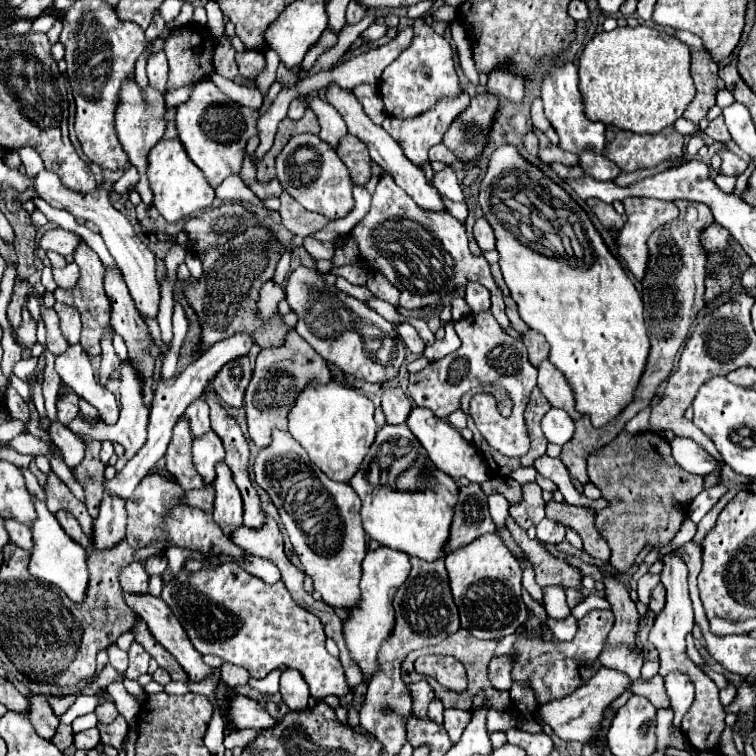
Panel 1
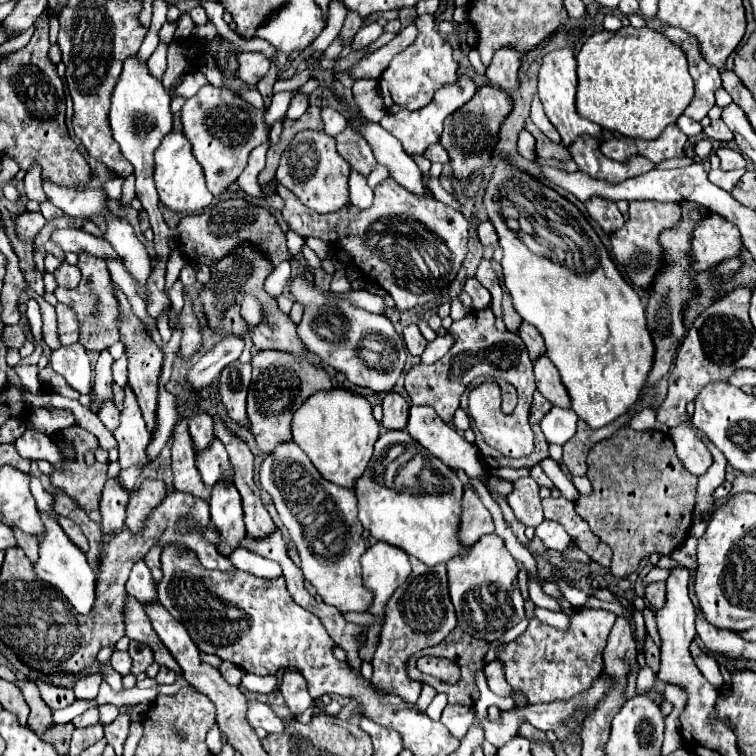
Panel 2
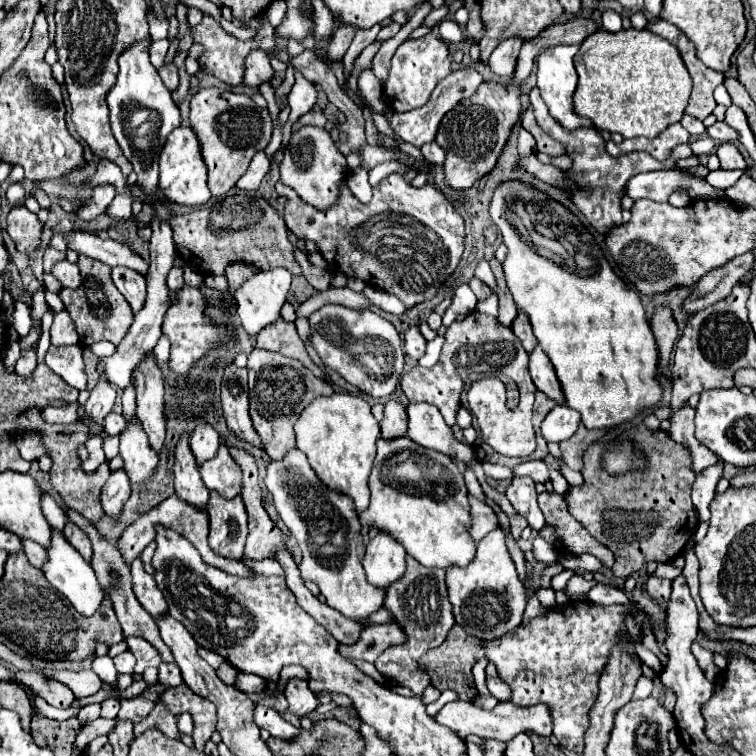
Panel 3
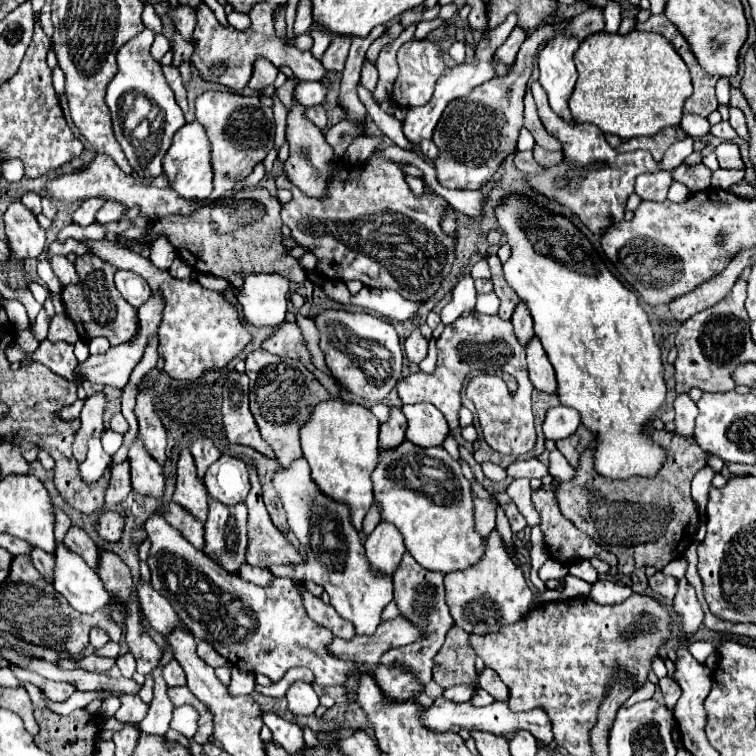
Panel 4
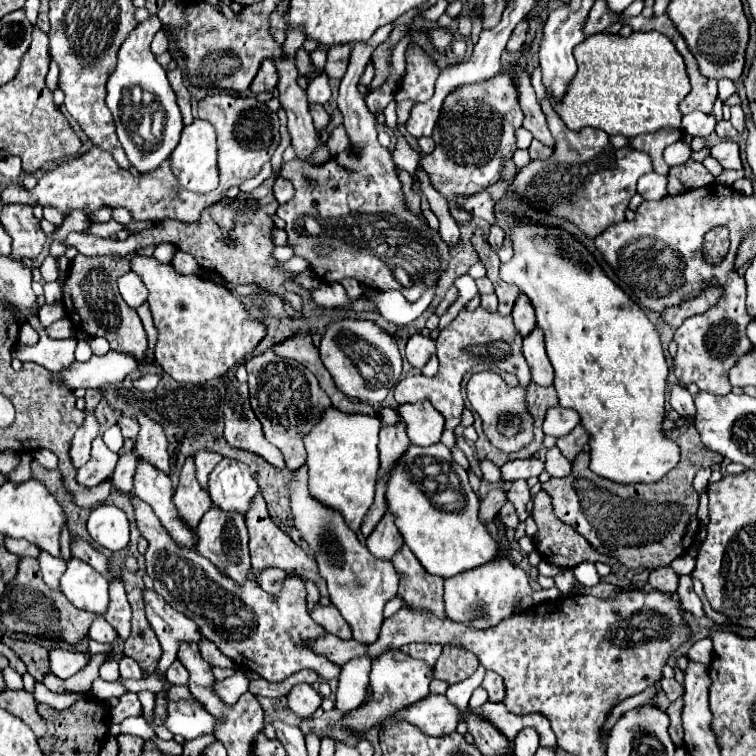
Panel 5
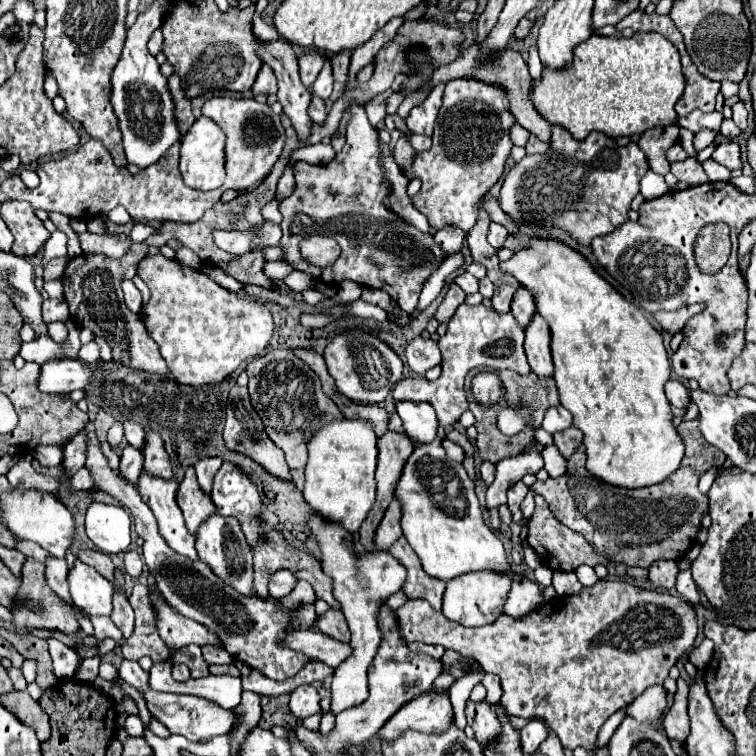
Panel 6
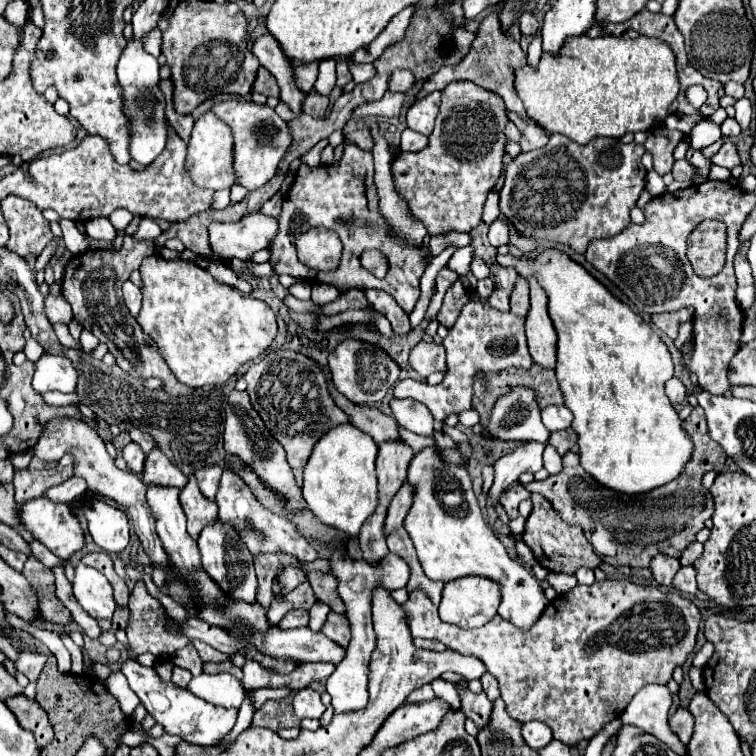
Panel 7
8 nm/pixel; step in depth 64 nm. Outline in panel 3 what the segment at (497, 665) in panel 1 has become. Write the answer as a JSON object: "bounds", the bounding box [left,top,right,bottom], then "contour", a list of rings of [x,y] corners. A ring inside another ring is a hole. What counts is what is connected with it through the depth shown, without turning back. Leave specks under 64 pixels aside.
{"bounds":[486,664,510,700],"contour":[[[492,664],[486,666],[486,686],[494,698],[510,700],[510,688],[500,680],[500,676],[496,676],[496,668],[492,668]]]}

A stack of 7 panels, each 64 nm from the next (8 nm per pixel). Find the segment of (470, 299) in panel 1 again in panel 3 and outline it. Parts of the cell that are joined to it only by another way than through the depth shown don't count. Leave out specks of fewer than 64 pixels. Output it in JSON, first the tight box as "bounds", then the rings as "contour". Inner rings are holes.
{"bounds":[470,278,492,300],"contour":[[[472,278],[472,280],[470,280],[470,288],[474,290],[474,294],[476,294],[478,300],[484,300],[484,298],[488,298],[488,296],[492,294],[492,290],[490,290],[484,282],[480,282],[478,278]]]}

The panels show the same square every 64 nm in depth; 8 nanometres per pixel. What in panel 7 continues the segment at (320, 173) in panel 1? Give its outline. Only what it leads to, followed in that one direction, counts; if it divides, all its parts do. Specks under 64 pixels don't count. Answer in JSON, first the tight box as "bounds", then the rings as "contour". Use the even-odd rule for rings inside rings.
{"bounds":[252,34,306,114],"contour":[[[264,34],[254,40],[252,52],[258,58],[258,62],[278,80],[282,102],[286,102],[296,114],[302,114],[300,102],[306,98],[294,84],[294,68],[284,60],[284,52],[280,52],[280,46],[272,40],[270,34]]]}

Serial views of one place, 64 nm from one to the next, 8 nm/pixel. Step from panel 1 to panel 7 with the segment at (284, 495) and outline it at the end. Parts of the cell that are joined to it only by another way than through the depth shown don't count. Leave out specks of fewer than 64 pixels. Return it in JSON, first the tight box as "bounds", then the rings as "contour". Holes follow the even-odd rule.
{"bounds":[326,550,410,714],"contour":[[[338,550],[330,558],[330,564],[332,564],[332,574],[340,580],[338,592],[340,592],[340,598],[344,600],[344,604],[346,604],[346,616],[348,616],[350,626],[352,626],[352,640],[350,640],[350,646],[346,650],[346,656],[336,666],[334,674],[326,682],[326,690],[332,696],[334,712],[342,714],[342,712],[362,710],[368,702],[368,674],[370,674],[368,664],[370,664],[370,654],[376,648],[374,628],[372,628],[372,618],[370,618],[372,590],[376,586],[384,586],[384,588],[390,588],[390,590],[404,588],[408,578],[410,578],[410,568],[404,560],[400,560],[398,554],[392,554],[392,552],[378,566],[370,566],[368,562],[352,560],[352,558],[348,558],[346,552]]]}

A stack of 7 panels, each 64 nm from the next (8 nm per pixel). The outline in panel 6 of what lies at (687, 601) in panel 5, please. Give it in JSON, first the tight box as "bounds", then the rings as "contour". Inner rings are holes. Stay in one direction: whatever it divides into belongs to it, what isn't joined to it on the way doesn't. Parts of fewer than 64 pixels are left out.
{"bounds":[676,570,700,604],"contour":[[[684,570],[678,574],[678,580],[676,580],[676,590],[680,596],[684,596],[688,602],[692,604],[698,604],[700,596],[698,596],[698,590],[696,590],[696,582],[690,574],[690,570]]]}

